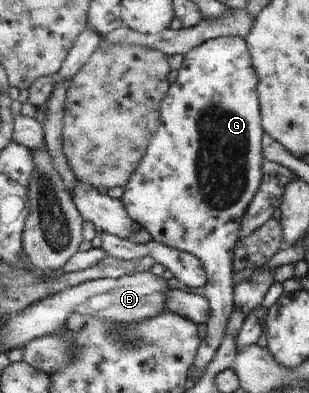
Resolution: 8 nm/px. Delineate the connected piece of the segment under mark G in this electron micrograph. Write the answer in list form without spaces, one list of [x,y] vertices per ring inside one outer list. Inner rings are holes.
[[[228,35],[225,37],[218,37],[200,45],[194,47],[190,53],[186,53],[183,56],[183,63],[178,70],[178,76],[176,81],[170,85],[168,89],[167,97],[164,97],[162,101],[162,108],[160,109],[160,127],[156,129],[156,136],[152,139],[152,143],[146,151],[146,155],[142,157],[138,169],[132,173],[130,181],[125,186],[125,192],[121,197],[121,201],[124,203],[124,207],[132,220],[138,223],[143,230],[146,230],[152,235],[153,240],[179,251],[184,251],[193,254],[205,267],[206,274],[208,275],[208,283],[205,286],[205,297],[210,301],[210,307],[212,307],[212,313],[210,313],[210,319],[206,324],[207,336],[203,339],[203,344],[198,351],[195,364],[196,374],[204,373],[208,369],[208,365],[211,365],[216,357],[216,353],[220,350],[222,341],[224,340],[224,333],[226,333],[226,327],[228,327],[228,315],[232,313],[232,307],[234,306],[234,286],[232,281],[234,280],[232,270],[232,257],[234,256],[232,249],[239,241],[240,233],[240,221],[243,220],[244,213],[247,212],[248,205],[251,204],[252,197],[259,191],[259,186],[263,181],[263,166],[262,161],[262,149],[261,138],[264,135],[260,126],[260,113],[256,94],[256,85],[258,77],[254,73],[254,67],[250,65],[250,55],[248,55],[248,47],[242,37]]]

